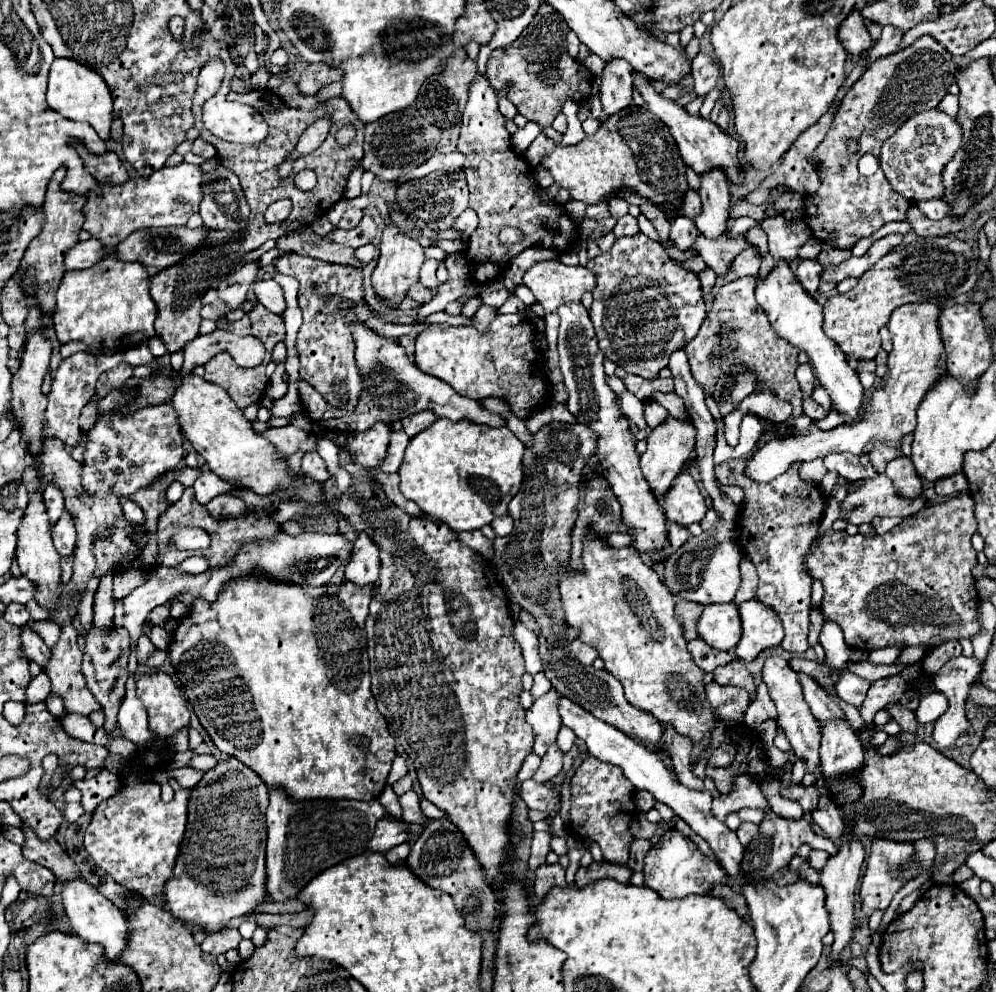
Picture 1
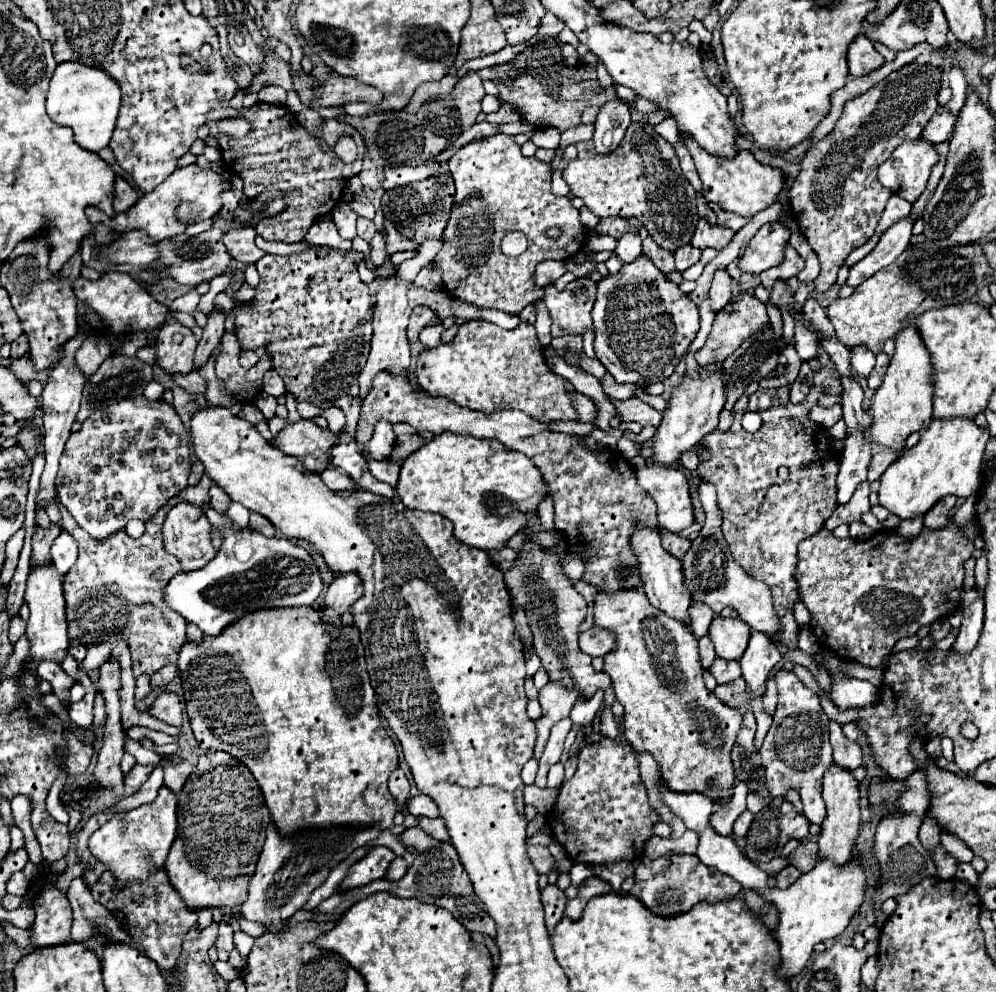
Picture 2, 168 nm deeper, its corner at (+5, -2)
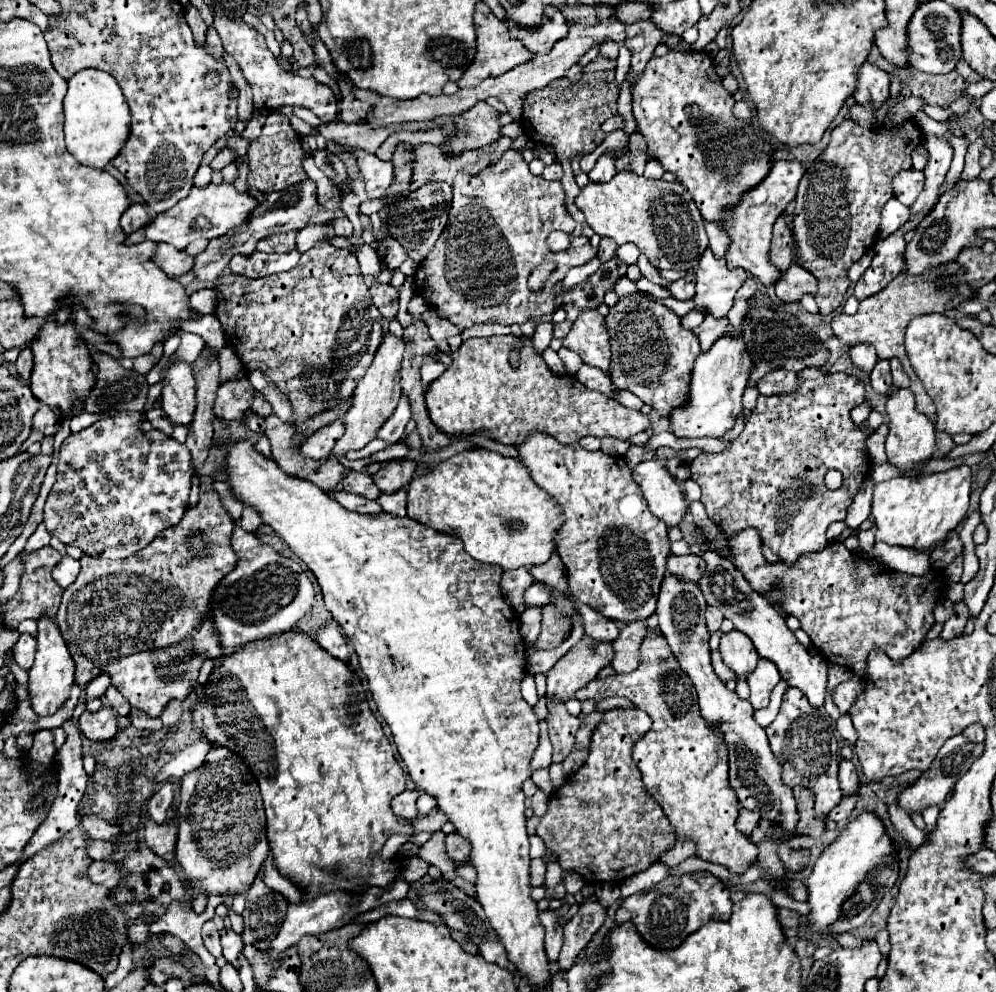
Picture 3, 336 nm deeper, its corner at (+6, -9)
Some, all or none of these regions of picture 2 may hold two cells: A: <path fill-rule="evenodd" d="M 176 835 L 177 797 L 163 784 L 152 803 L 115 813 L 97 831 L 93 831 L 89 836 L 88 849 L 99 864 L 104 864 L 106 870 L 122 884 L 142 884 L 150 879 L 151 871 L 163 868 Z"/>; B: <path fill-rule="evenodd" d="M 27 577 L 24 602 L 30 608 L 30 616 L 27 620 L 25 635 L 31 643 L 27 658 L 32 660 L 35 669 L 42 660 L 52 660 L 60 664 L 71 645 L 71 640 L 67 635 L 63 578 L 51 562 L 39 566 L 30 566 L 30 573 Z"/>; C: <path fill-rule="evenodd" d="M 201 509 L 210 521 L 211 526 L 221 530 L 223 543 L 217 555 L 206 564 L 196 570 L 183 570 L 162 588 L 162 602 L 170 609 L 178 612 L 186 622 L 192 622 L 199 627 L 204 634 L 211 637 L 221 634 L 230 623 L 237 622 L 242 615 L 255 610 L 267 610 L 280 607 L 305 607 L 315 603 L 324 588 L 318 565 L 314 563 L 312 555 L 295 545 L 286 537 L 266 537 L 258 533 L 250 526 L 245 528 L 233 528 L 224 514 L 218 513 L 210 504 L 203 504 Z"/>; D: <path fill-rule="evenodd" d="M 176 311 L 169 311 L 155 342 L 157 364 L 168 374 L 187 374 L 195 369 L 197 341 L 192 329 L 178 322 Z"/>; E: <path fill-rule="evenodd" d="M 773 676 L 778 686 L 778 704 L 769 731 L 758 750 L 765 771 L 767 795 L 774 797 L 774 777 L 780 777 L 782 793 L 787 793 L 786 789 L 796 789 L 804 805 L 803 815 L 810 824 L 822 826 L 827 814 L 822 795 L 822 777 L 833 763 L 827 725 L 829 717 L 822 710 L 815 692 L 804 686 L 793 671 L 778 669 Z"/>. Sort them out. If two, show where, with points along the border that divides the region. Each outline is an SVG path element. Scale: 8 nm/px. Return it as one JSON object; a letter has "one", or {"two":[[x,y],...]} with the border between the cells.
{"A":"one","B":"one","C":"one","D":"one","E":"one"}

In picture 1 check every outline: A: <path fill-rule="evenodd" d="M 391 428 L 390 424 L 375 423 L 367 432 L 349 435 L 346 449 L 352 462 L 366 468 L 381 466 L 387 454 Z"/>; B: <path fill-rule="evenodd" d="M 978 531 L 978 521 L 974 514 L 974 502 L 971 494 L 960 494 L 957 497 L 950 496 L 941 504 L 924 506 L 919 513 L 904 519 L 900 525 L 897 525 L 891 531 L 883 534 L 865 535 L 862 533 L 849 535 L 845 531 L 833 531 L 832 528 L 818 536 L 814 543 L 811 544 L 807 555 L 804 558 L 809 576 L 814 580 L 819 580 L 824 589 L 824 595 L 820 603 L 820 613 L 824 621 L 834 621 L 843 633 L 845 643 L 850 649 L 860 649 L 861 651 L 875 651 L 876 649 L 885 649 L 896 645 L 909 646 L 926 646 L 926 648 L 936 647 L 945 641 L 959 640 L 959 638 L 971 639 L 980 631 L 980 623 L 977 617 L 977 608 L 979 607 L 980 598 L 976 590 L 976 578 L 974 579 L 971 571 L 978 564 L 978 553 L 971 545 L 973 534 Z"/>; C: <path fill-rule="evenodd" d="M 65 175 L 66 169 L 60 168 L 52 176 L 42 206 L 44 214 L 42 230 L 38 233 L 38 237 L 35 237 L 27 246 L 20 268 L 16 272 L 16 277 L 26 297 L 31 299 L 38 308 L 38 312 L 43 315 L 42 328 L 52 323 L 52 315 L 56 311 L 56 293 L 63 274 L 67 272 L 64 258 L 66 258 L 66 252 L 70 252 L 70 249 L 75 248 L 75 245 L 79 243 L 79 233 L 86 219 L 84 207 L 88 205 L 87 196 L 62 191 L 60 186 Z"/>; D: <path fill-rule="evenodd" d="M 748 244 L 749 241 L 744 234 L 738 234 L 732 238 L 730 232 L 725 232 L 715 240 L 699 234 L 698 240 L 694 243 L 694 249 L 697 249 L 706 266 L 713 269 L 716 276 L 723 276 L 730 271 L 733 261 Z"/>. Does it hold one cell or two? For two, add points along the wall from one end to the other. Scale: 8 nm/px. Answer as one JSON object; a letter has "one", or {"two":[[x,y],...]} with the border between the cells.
{"A":"one","B":"one","C":"one","D":"one"}

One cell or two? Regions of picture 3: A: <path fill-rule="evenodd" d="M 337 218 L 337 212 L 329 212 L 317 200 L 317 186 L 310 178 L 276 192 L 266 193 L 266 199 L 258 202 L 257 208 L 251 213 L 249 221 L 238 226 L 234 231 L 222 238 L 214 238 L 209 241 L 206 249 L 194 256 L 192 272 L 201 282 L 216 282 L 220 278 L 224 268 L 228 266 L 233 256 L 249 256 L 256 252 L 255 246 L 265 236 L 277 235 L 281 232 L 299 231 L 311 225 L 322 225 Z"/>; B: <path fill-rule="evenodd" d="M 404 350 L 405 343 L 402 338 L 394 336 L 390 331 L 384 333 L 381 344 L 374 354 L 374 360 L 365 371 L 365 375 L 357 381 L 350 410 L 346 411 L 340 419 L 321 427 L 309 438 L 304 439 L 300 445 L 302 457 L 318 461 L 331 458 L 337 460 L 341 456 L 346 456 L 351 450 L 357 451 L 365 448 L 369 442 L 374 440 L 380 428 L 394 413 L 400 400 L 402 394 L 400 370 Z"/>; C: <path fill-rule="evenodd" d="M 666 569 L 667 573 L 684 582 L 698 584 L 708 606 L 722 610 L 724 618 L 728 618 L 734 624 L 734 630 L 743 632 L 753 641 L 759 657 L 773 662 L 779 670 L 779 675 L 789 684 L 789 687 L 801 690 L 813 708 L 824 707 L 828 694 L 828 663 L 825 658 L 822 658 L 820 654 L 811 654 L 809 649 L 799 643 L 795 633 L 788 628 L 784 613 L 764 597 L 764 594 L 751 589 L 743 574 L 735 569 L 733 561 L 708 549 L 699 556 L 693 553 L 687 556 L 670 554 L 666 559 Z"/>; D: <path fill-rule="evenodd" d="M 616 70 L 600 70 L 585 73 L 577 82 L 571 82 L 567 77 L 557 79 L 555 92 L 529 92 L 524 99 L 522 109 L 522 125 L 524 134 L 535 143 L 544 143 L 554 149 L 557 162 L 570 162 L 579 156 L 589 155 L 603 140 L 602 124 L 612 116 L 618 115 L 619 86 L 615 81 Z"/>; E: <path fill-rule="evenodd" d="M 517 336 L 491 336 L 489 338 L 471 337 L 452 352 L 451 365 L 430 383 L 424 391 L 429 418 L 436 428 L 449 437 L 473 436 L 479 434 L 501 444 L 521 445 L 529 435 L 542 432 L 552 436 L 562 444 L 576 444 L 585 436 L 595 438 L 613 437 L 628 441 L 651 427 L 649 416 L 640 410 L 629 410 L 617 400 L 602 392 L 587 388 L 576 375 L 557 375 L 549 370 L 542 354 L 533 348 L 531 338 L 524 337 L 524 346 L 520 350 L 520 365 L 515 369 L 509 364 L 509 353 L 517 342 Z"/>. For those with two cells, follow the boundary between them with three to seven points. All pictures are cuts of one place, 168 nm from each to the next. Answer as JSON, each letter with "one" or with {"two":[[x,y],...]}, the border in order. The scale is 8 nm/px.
{"A":"one","B":{"two":[[341,418],[344,431],[332,447],[332,457]]},"C":{"two":[[702,555],[702,559],[705,562],[705,570],[698,583]]},"D":"one","E":"one"}

